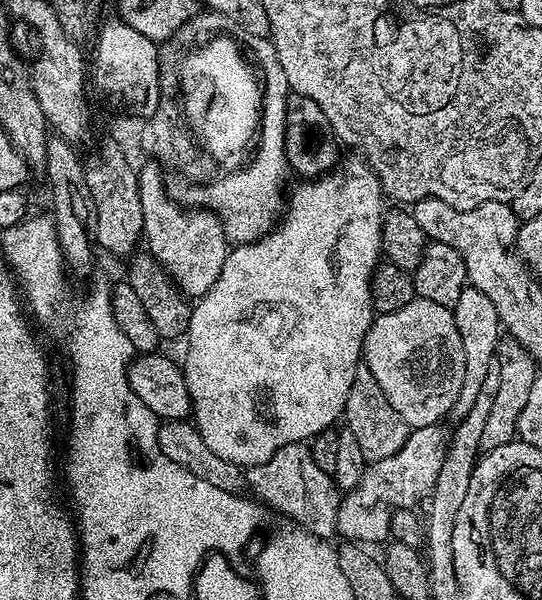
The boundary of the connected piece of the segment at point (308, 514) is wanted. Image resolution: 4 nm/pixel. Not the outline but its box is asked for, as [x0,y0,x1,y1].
[246,443,341,538]

